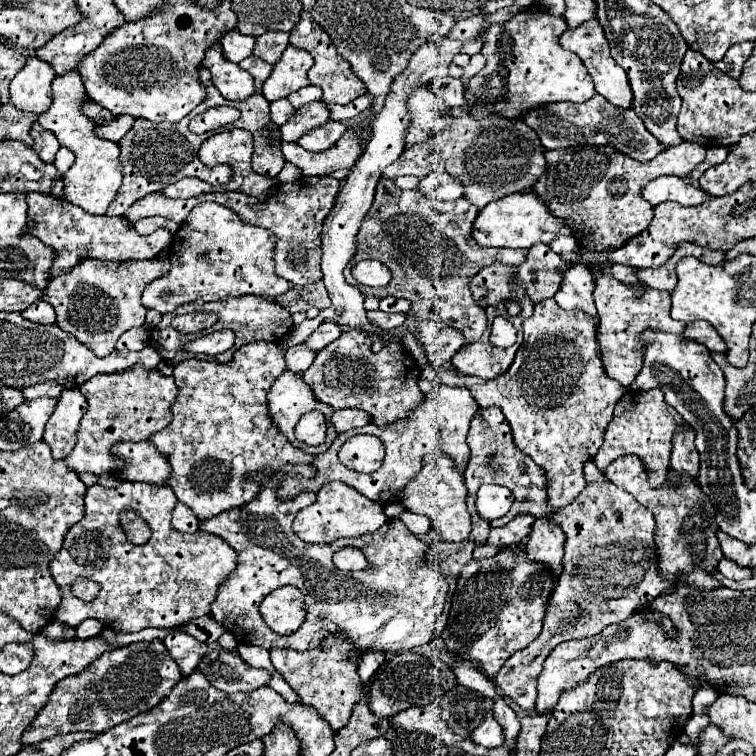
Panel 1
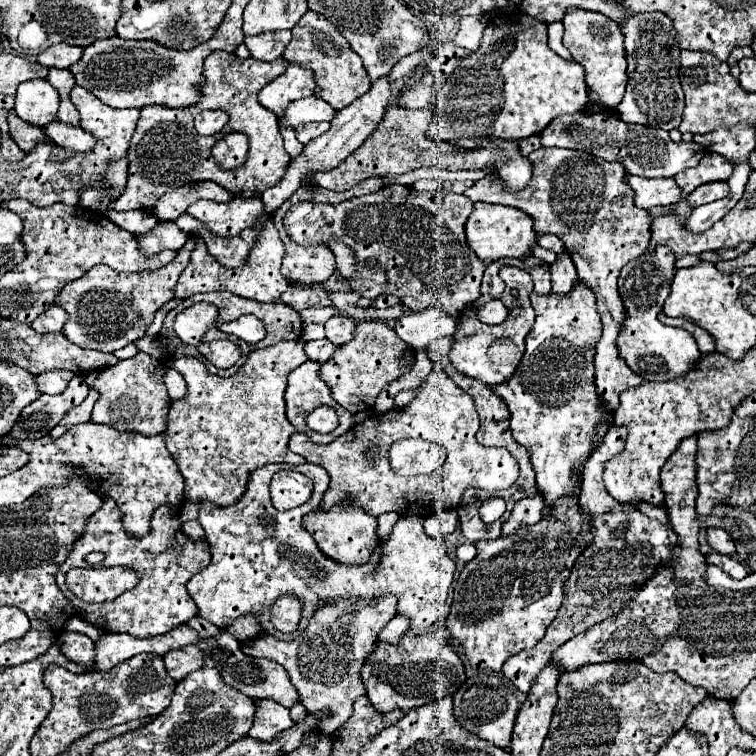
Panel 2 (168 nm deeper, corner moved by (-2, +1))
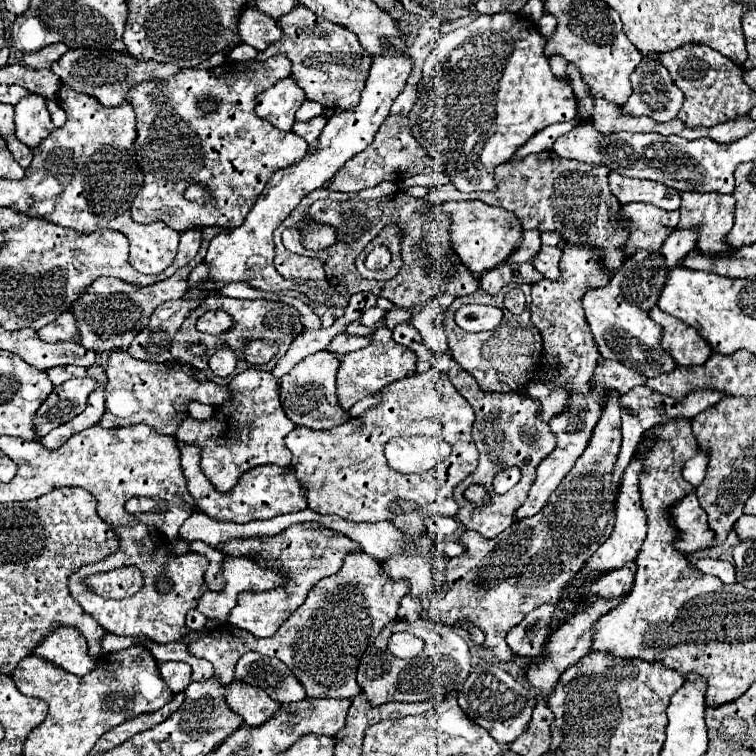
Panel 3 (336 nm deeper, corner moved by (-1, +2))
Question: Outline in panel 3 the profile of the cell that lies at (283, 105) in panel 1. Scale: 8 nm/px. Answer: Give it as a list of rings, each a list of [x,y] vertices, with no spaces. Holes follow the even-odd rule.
[[[305,100],[303,106],[297,110],[297,118],[299,120],[311,120],[315,116],[323,116],[323,106],[321,104],[315,104],[311,100]]]

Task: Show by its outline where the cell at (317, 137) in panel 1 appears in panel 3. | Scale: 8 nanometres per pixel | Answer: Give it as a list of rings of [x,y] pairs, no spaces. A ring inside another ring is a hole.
[[[311,118],[311,120],[305,120],[305,122],[295,122],[293,124],[293,132],[297,134],[297,136],[301,136],[305,142],[307,142],[307,146],[309,146],[309,150],[315,150],[317,148],[317,140],[319,140],[319,134],[321,134],[321,130],[325,128],[325,124],[327,124],[327,120],[325,118]]]

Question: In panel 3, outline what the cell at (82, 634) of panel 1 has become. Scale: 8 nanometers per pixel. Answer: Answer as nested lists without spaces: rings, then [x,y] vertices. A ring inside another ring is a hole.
[[[57,626],[33,650],[33,656],[51,662],[65,672],[85,676],[95,668],[95,658],[87,656],[87,642],[77,628]]]

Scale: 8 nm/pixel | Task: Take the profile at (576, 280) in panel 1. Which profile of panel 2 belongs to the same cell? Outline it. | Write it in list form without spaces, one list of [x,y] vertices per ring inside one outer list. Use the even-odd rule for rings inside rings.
[[[560,253],[556,263],[550,265],[550,269],[552,269],[552,293],[564,297],[578,285],[578,273],[568,253]]]

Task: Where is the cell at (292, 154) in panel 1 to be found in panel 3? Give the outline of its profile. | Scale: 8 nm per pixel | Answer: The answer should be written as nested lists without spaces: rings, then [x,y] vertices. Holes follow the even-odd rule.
[[[397,114],[397,116],[385,118],[373,144],[369,144],[369,148],[355,154],[351,160],[347,160],[347,164],[343,164],[343,168],[335,174],[335,182],[331,184],[331,190],[359,192],[363,188],[371,188],[381,182],[399,182],[399,180],[405,180],[409,176],[421,174],[421,172],[425,172],[425,174],[443,172],[443,166],[435,158],[431,158],[419,146],[419,142],[411,136],[411,128],[407,124],[407,118]]]

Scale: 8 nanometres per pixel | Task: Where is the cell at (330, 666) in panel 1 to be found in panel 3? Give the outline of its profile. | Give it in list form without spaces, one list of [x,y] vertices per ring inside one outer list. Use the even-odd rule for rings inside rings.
[[[349,552],[341,570],[319,580],[319,584],[311,588],[305,604],[277,630],[275,636],[257,638],[227,622],[191,642],[189,654],[209,660],[215,666],[215,678],[223,686],[231,684],[237,660],[245,652],[255,650],[285,662],[295,678],[303,682],[309,698],[353,698],[361,692],[355,682],[359,658],[381,628],[397,618],[399,602],[407,592],[409,582],[389,578],[379,560],[365,552]]]

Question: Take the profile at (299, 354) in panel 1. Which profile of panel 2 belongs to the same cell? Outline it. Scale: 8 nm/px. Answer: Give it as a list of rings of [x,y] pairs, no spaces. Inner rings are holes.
[[[318,339],[318,341],[306,341],[304,343],[304,351],[308,355],[310,361],[316,361],[316,363],[324,363],[328,361],[328,357],[332,357],[332,353],[336,351],[336,345],[330,343],[328,339]]]

